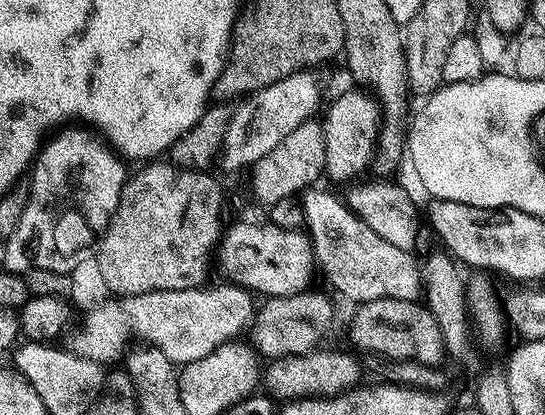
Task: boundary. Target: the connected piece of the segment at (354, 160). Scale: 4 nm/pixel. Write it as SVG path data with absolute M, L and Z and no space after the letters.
M361 90L345 92L333 100L329 109L324 109L323 127L325 134L324 175L333 180L349 180L366 167L370 167L377 146L379 131L379 106L372 95Z

